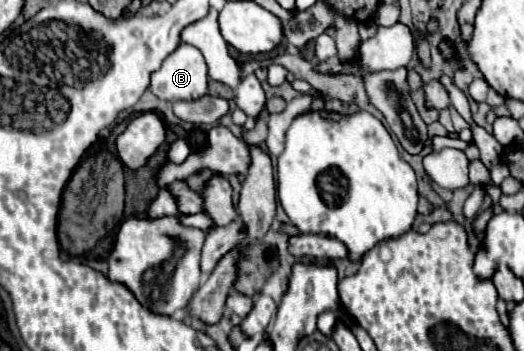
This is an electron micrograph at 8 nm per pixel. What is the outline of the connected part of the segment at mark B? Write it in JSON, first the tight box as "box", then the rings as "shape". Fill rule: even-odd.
{"box":[150,44,208,102],"shape":[[[180,44],[152,74],[150,90],[168,102],[198,100],[208,94],[208,68],[202,52],[190,44]]]}

